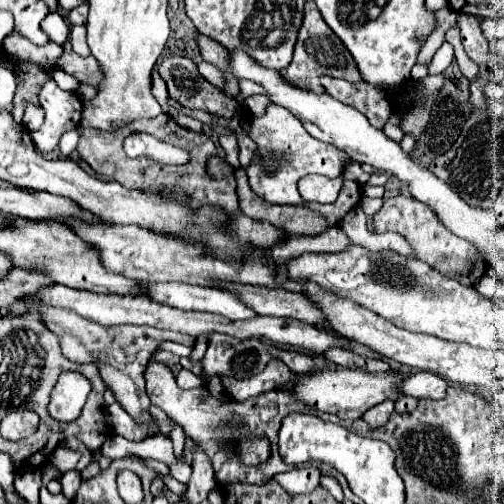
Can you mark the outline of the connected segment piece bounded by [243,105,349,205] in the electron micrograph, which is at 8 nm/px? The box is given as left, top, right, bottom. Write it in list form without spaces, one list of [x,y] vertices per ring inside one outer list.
[[[269,105],[265,109],[263,115],[243,115],[249,123],[249,137],[255,141],[257,145],[257,161],[253,157],[253,161],[245,167],[245,173],[249,177],[249,185],[251,189],[263,197],[265,201],[273,203],[273,205],[301,205],[303,199],[297,191],[297,181],[307,175],[307,173],[319,173],[319,175],[329,175],[329,177],[337,177],[343,173],[345,169],[345,163],[349,161],[347,153],[341,153],[339,149],[335,149],[333,145],[329,143],[321,143],[319,139],[311,137],[301,125],[277,125],[277,105]]]

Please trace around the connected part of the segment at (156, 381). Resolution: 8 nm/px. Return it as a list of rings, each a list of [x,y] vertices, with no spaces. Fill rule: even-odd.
[[[149,363],[149,365],[147,365],[147,371],[145,371],[145,381],[147,381],[147,395],[149,395],[149,399],[151,399],[151,403],[153,403],[153,405],[157,405],[157,407],[161,407],[161,409],[163,409],[163,411],[165,411],[165,413],[167,413],[167,415],[169,415],[169,417],[171,417],[171,419],[173,419],[173,421],[177,423],[177,425],[181,425],[181,427],[183,427],[183,431],[185,431],[185,433],[187,433],[187,435],[189,435],[189,437],[191,437],[191,439],[193,439],[193,441],[195,441],[197,445],[201,445],[201,447],[205,449],[205,453],[209,453],[209,459],[211,459],[211,463],[213,463],[213,471],[215,471],[215,477],[217,477],[217,479],[221,479],[221,481],[243,481],[243,483],[257,483],[257,485],[263,485],[263,483],[267,483],[267,481],[269,481],[269,479],[273,477],[273,475],[288,471],[294,467],[294,465],[293,466],[286,465],[286,463],[281,459],[281,456],[278,452],[278,433],[281,427],[281,423],[283,423],[283,419],[285,419],[287,415],[291,415],[291,413],[297,413],[297,411],[301,411],[301,413],[305,413],[305,407],[301,407],[301,403],[295,403],[295,401],[293,401],[293,399],[289,397],[289,391],[283,391],[283,389],[267,391],[267,393],[261,393],[261,395],[257,395],[257,397],[251,397],[251,399],[247,399],[247,401],[231,401],[231,403],[223,403],[223,401],[217,401],[217,399],[213,399],[213,397],[209,395],[209,391],[205,391],[205,401],[201,401],[201,395],[199,395],[199,393],[201,393],[201,387],[199,387],[199,389],[191,389],[191,391],[183,391],[183,389],[179,389],[179,387],[177,387],[177,383],[175,383],[175,377],[173,377],[173,373],[171,373],[171,371],[169,371],[169,369],[167,369],[167,367],[163,365],[163,363]],[[249,435],[251,435],[251,437],[267,437],[267,439],[269,439],[269,445],[271,445],[271,455],[269,455],[269,461],[265,461],[265,463],[261,463],[261,465],[257,465],[257,467],[249,467],[249,465],[243,465],[243,463],[239,463],[239,459],[237,459],[237,455],[235,455],[235,453],[233,453],[233,449],[231,449],[231,447],[233,447],[233,443],[235,443],[237,439],[241,439],[241,437],[249,437]]]

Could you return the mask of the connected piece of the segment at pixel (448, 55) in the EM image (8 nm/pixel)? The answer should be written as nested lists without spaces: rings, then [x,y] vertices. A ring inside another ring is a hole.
[[[443,43],[437,53],[433,55],[431,63],[429,63],[429,73],[427,75],[437,75],[437,73],[443,73],[453,61],[453,47],[449,43]]]

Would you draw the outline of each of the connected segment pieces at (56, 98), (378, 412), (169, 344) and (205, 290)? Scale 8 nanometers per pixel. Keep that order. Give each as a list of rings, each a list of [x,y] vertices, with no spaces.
[[[49,79],[39,93],[41,107],[45,109],[45,121],[39,131],[33,133],[33,141],[39,151],[49,153],[59,145],[59,139],[69,131],[69,123],[75,123],[75,113],[81,113],[83,103],[71,91],[61,91],[53,79]]]
[[[383,401],[383,403],[379,403],[379,405],[375,405],[375,407],[371,407],[369,411],[365,411],[363,413],[363,421],[367,421],[369,423],[369,427],[371,429],[377,429],[377,427],[381,427],[381,425],[385,425],[387,421],[389,421],[389,415],[393,413],[393,407],[395,403],[393,401]]]
[[[164,341],[161,343],[161,349],[169,349],[170,352],[178,355],[179,357],[189,356],[193,350],[192,347],[187,347],[172,341]]]
[[[153,283],[151,299],[157,303],[181,309],[181,311],[203,311],[215,313],[225,319],[253,319],[255,311],[239,301],[235,295],[213,289],[213,287],[199,287],[199,285],[181,285],[181,283]]]

